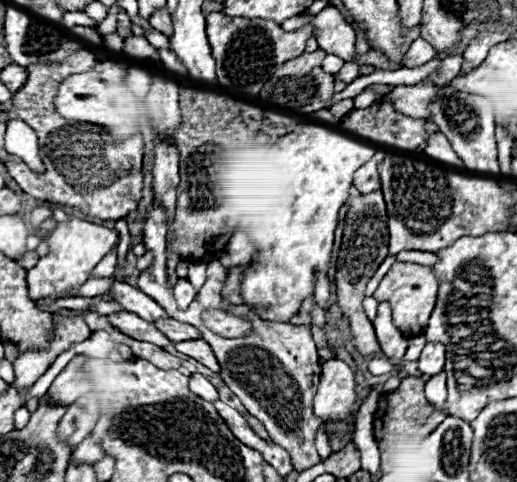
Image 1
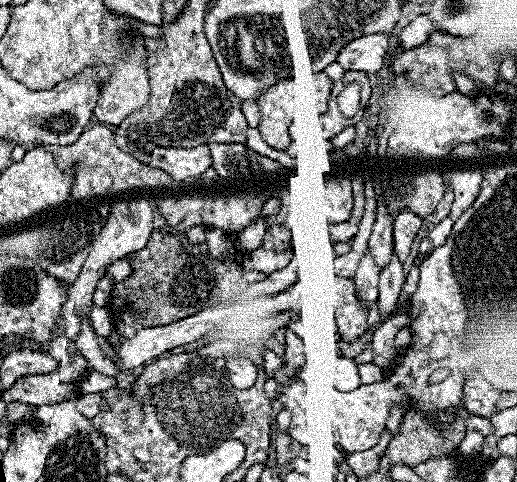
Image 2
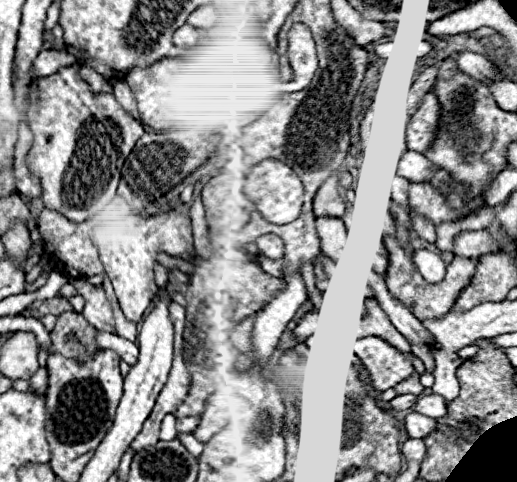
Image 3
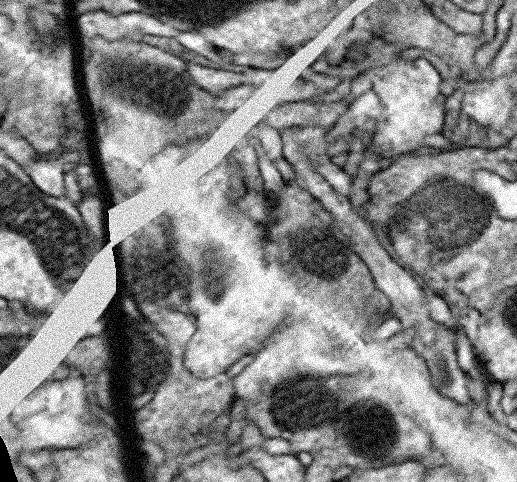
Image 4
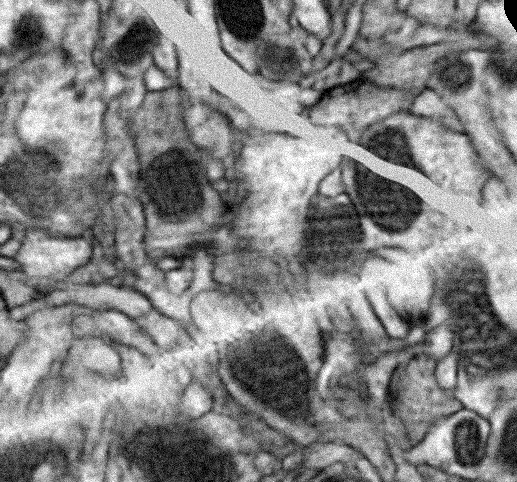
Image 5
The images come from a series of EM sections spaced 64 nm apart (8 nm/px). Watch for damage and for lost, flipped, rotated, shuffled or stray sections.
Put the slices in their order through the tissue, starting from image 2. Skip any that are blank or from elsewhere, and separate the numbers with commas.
2, 4, 1, 5, 3

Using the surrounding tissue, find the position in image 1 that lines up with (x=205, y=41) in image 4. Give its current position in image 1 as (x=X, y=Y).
(x=197, y=385)

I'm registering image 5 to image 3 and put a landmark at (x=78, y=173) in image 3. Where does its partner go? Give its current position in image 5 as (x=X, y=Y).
(x=392, y=157)

